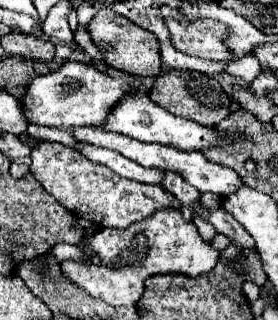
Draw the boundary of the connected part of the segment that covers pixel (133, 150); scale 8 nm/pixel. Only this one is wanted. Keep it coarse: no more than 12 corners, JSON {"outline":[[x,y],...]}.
{"outline":[[75,128],[89,140],[145,168],[181,174],[199,192],[221,198],[243,188],[227,166],[201,152],[145,144],[101,128]]}

